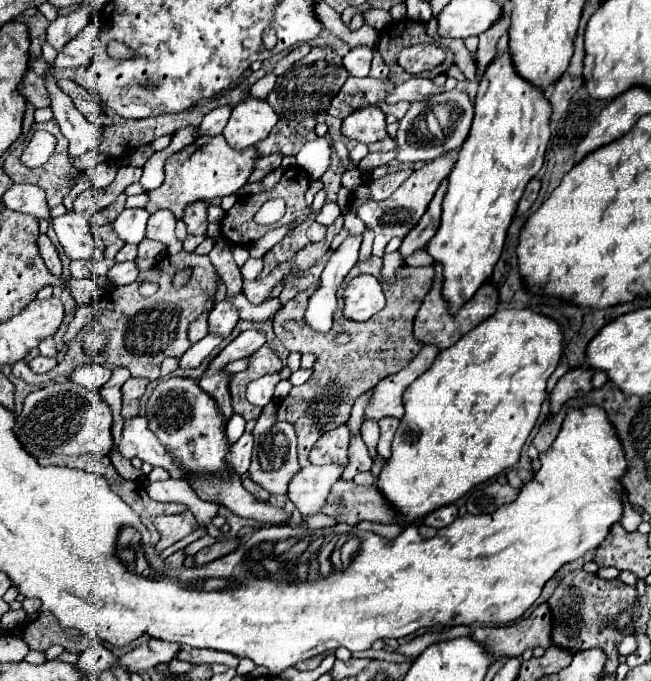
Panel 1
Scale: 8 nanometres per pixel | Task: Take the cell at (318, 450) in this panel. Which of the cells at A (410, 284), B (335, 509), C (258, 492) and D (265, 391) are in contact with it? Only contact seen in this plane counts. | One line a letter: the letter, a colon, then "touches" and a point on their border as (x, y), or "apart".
A: touches (320, 437)
B: apart
C: apart
D: apart

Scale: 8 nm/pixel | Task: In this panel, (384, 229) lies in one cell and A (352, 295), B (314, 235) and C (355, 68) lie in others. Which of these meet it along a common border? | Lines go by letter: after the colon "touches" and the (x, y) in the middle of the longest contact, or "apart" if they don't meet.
A: apart
B: apart
C: apart

